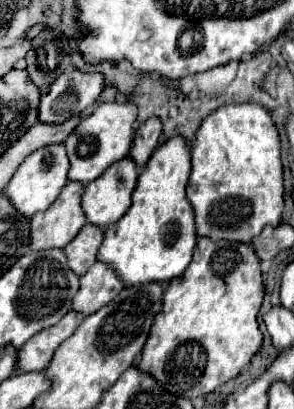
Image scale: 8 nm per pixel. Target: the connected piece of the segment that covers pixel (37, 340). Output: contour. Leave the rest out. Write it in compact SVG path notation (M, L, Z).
M71 311L67 313L57 325L37 333L37 337L29 339L21 349L19 349L19 355L17 355L17 371L19 369L27 369L27 371L33 371L33 369L45 369L49 367L49 361L53 359L53 353L55 349L65 341L69 339L75 329L81 325L81 321L85 319L85 315L77 313L77 311Z

